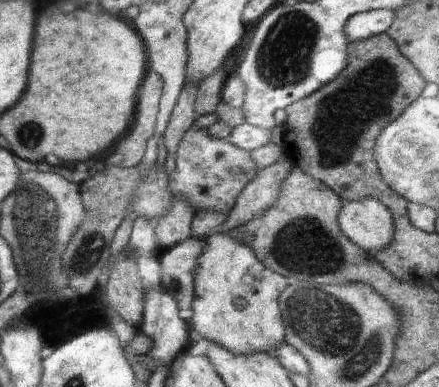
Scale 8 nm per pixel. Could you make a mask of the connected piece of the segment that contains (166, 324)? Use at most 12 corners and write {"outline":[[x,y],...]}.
{"outline":[[161,284],[144,292],[139,331],[156,369],[182,355],[190,324]]}

